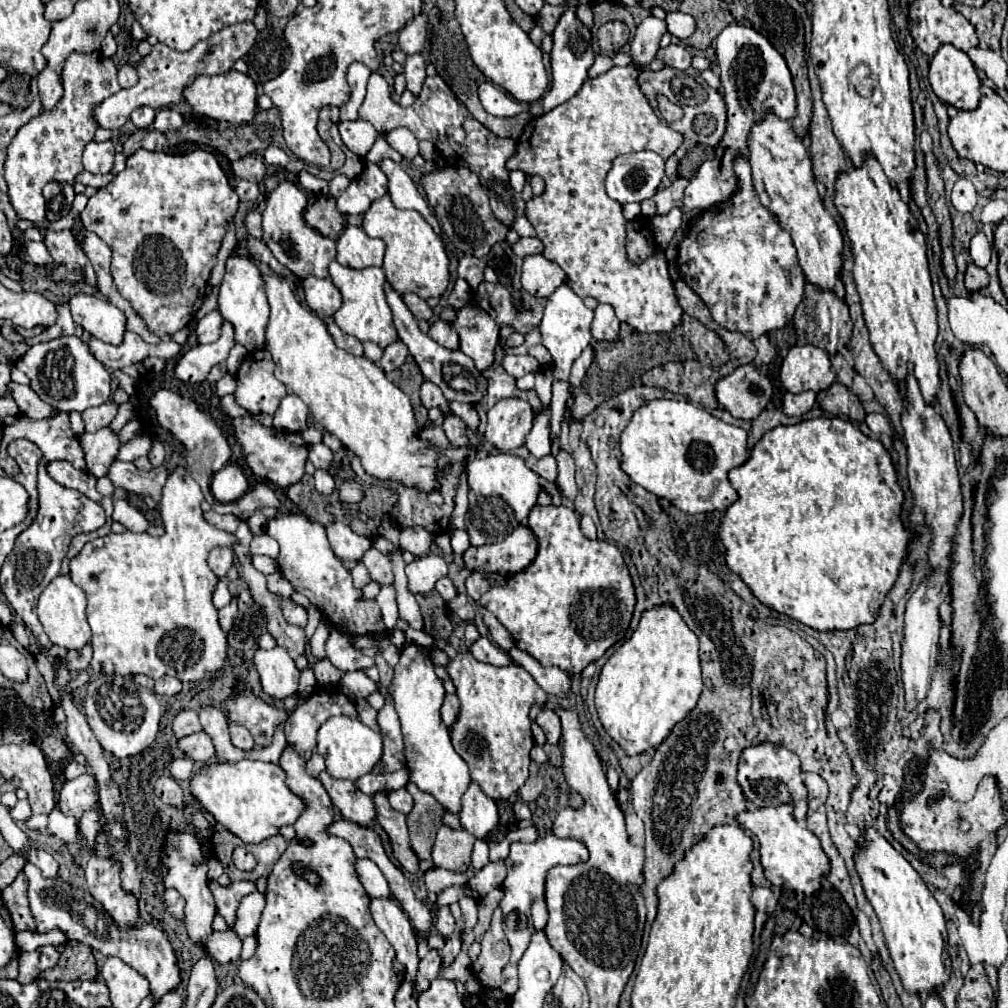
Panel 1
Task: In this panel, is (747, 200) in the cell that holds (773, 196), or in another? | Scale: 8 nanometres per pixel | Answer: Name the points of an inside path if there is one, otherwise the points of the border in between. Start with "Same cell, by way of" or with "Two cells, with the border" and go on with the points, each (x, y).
Two cells, with the border (752, 172), (752, 185), (755, 187), (755, 192), (759, 195), (759, 200), (763, 203), (763, 206), (766, 206), (775, 214), (779, 223)

